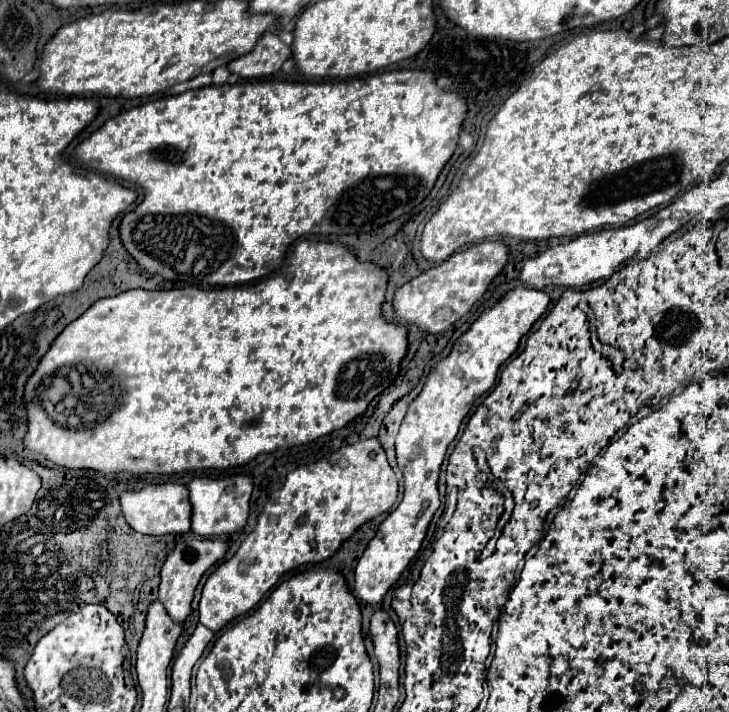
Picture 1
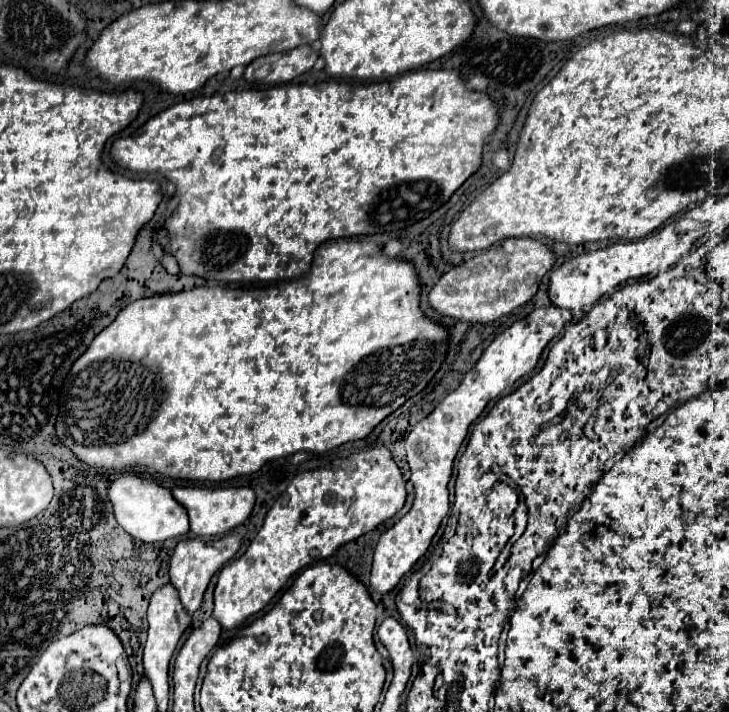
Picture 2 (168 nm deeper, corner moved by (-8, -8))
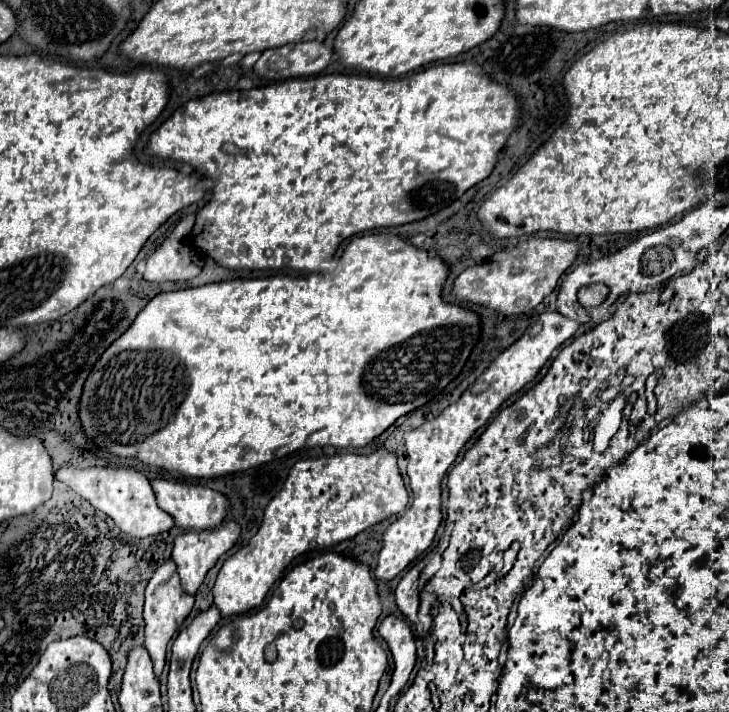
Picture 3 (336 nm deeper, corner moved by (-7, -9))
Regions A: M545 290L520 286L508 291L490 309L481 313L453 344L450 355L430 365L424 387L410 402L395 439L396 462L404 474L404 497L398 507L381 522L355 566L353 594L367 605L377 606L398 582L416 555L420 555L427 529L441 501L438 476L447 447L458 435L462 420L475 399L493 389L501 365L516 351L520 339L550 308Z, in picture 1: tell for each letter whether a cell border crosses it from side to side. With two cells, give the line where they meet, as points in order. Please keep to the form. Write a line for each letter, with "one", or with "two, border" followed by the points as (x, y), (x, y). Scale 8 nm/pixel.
A: one

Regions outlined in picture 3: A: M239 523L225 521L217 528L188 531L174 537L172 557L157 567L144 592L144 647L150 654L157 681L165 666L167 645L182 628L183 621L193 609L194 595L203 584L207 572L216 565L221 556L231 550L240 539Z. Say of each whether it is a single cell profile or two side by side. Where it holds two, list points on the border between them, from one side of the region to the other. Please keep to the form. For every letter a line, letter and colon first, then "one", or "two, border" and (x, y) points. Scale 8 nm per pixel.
A: two, border (171, 558), (182, 589), (186, 593), (193, 595)

